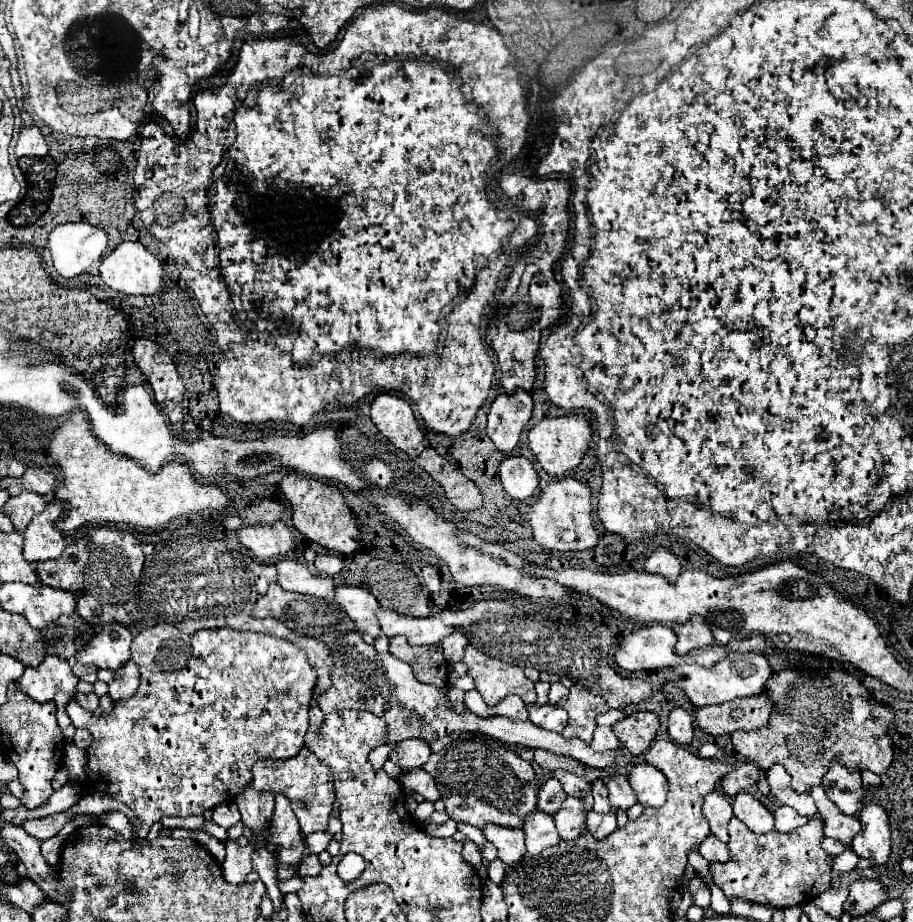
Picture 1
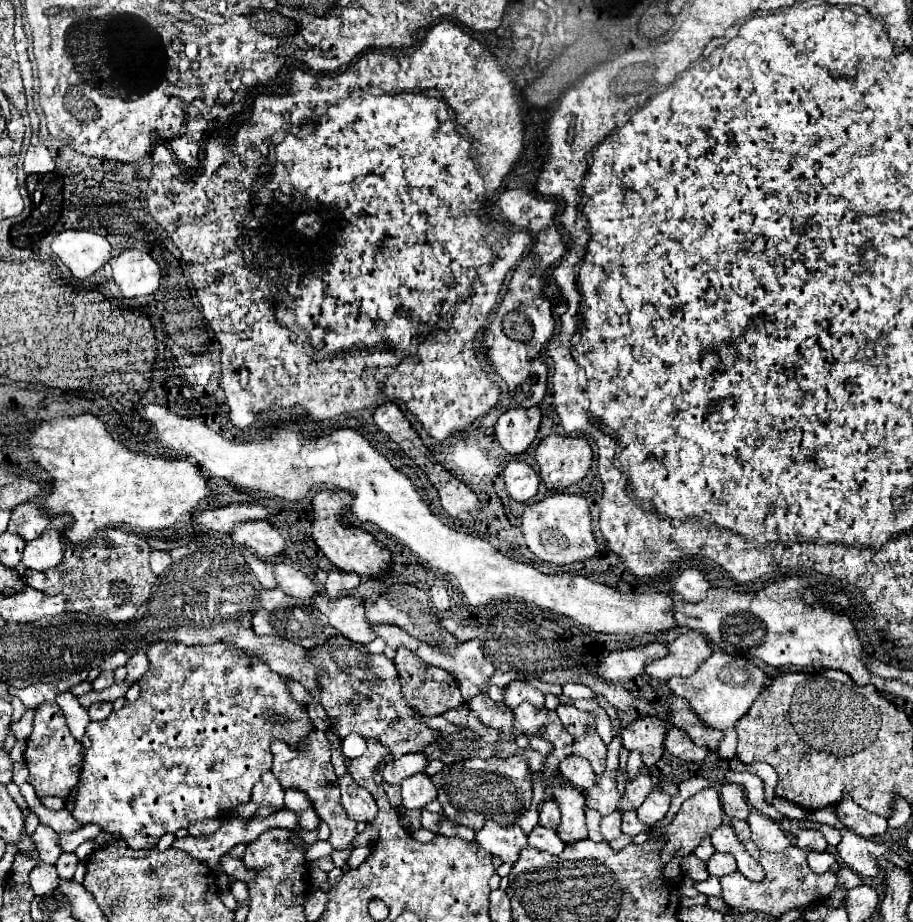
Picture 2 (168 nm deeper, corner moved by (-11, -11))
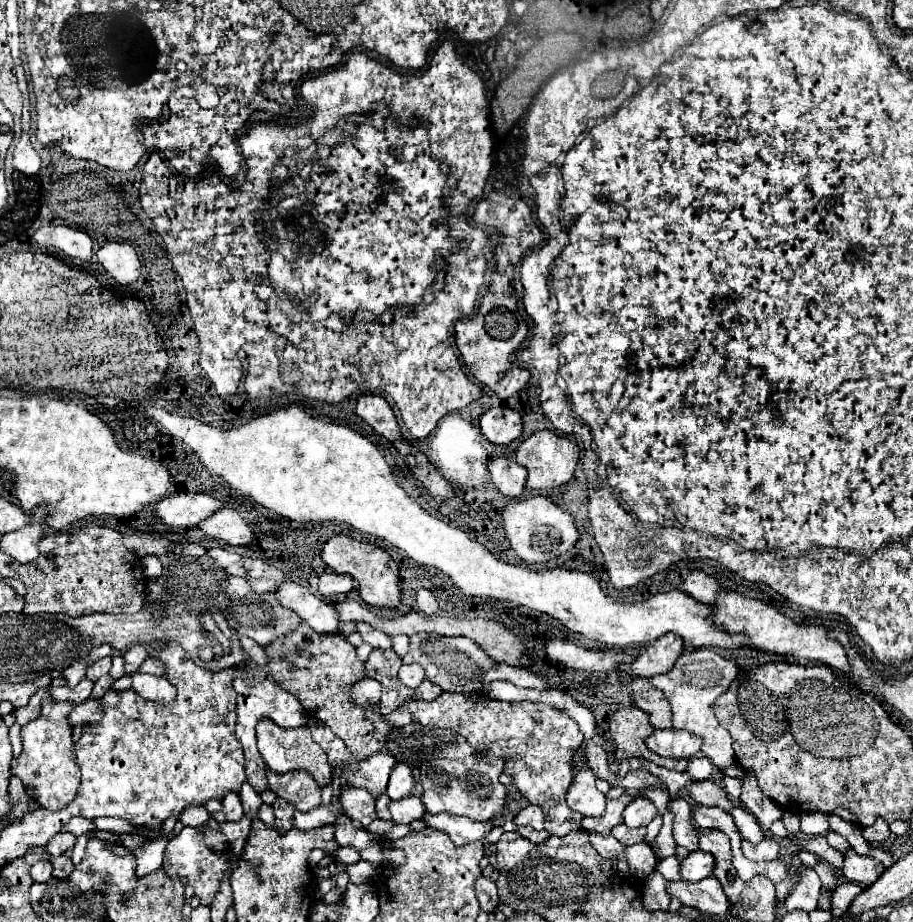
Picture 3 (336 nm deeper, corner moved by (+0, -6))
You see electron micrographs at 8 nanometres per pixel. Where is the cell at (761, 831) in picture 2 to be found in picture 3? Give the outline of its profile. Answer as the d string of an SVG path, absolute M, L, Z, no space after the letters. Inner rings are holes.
M764 835L764 839L760 843L750 843L744 839L742 841L742 853L754 861L770 861L770 859L780 855L780 845L770 835Z

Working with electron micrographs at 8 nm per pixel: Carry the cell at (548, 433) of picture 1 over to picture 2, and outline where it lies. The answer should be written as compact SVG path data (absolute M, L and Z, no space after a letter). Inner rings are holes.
M549 434L535 448L541 480L551 490L561 490L583 480L593 462L593 450L585 438Z

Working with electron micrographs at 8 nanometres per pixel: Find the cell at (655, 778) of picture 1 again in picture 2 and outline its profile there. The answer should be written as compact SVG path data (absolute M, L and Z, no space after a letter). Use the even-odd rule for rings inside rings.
M655 788L647 796L647 800L637 808L637 818L647 826L655 826L667 814L669 802L671 802L671 796L661 792L659 788Z

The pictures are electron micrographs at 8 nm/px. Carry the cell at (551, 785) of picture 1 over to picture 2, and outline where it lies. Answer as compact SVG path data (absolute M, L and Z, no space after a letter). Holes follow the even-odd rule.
M547 800L539 808L539 824L545 828L557 828L559 826L559 806L553 800Z

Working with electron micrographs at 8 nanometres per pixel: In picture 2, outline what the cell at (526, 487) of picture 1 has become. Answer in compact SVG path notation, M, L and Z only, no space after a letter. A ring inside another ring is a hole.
M509 462L503 470L505 490L517 502L529 502L539 490L537 472L525 462Z

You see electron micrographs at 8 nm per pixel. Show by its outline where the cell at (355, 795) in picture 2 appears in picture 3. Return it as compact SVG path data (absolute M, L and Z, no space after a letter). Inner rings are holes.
M344 787L340 791L340 803L344 813L352 821L360 821L364 829L376 819L376 799L372 799L364 787Z

